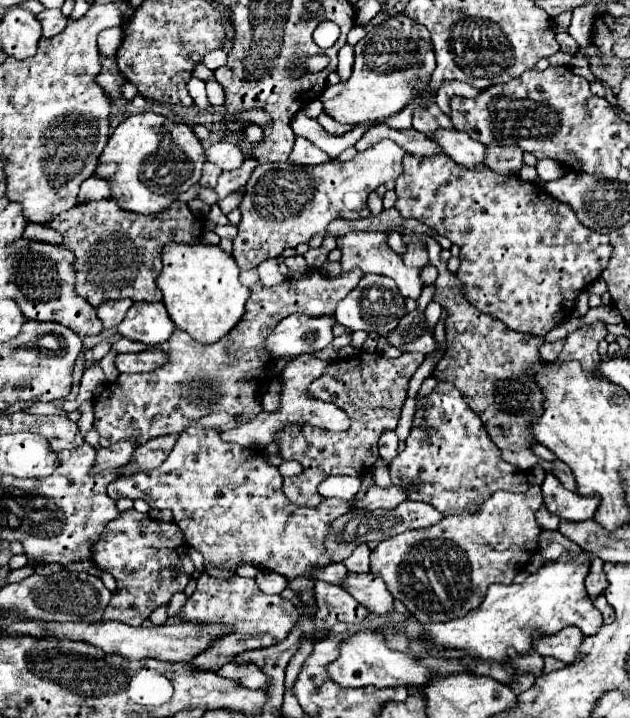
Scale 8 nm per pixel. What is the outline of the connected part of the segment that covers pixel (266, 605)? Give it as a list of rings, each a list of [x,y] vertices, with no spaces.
[[[208,573],[200,575],[198,587],[194,595],[186,601],[180,615],[184,621],[192,621],[192,623],[226,623],[234,627],[234,633],[222,637],[220,641],[214,641],[214,645],[208,651],[200,653],[190,661],[196,669],[204,669],[204,671],[220,669],[234,655],[242,651],[272,647],[284,641],[300,617],[296,605],[282,599],[280,595],[262,593],[254,579],[246,579],[240,575],[234,575],[230,579],[216,579],[210,577]]]

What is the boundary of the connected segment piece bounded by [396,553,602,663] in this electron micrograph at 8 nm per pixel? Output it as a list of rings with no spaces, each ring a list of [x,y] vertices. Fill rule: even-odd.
[[[582,553],[580,557],[560,557],[556,561],[544,563],[536,573],[532,573],[522,585],[490,585],[486,599],[478,609],[472,609],[468,615],[446,621],[446,623],[418,623],[414,617],[396,623],[406,635],[416,637],[424,635],[430,645],[440,649],[468,649],[474,653],[474,659],[482,661],[500,661],[506,663],[506,649],[514,647],[524,653],[532,647],[532,635],[538,633],[556,633],[568,625],[576,625],[584,635],[592,635],[602,625],[600,611],[592,605],[584,579],[590,569],[590,555]]]

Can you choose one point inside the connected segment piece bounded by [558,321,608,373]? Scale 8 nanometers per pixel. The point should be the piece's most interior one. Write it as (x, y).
(582, 345)

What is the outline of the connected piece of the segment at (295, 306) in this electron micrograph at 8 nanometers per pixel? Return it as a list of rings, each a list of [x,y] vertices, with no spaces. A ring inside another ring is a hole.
[[[256,269],[242,271],[240,279],[250,287],[250,297],[244,317],[228,335],[212,345],[204,345],[194,341],[186,331],[174,329],[168,343],[152,347],[168,353],[168,365],[152,373],[124,373],[94,399],[94,429],[100,433],[100,447],[124,439],[130,441],[132,437],[136,437],[138,445],[144,445],[144,441],[162,435],[180,435],[188,427],[228,431],[234,425],[252,421],[252,417],[262,413],[258,399],[262,389],[260,371],[272,361],[264,351],[268,333],[290,313],[333,315],[336,305],[362,279],[362,271],[354,269],[336,279],[314,273],[300,279],[286,279],[274,287],[264,287]]]

